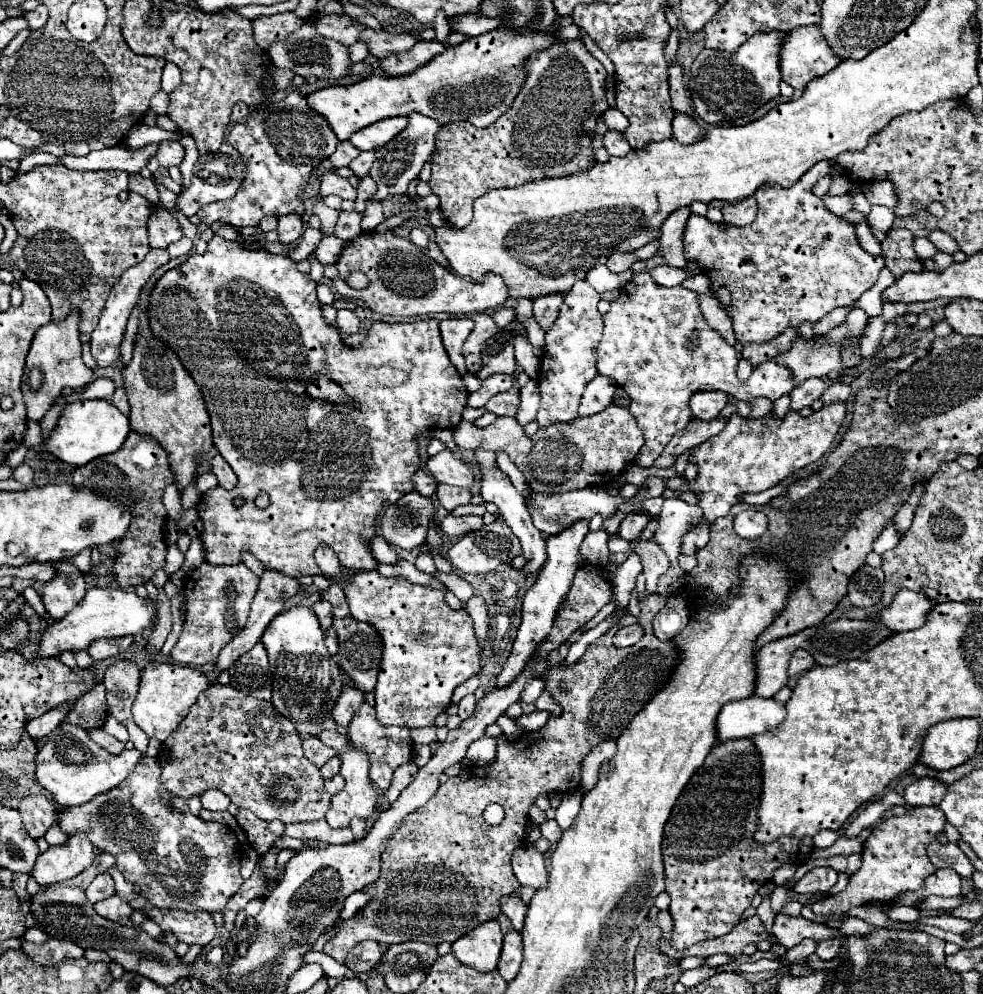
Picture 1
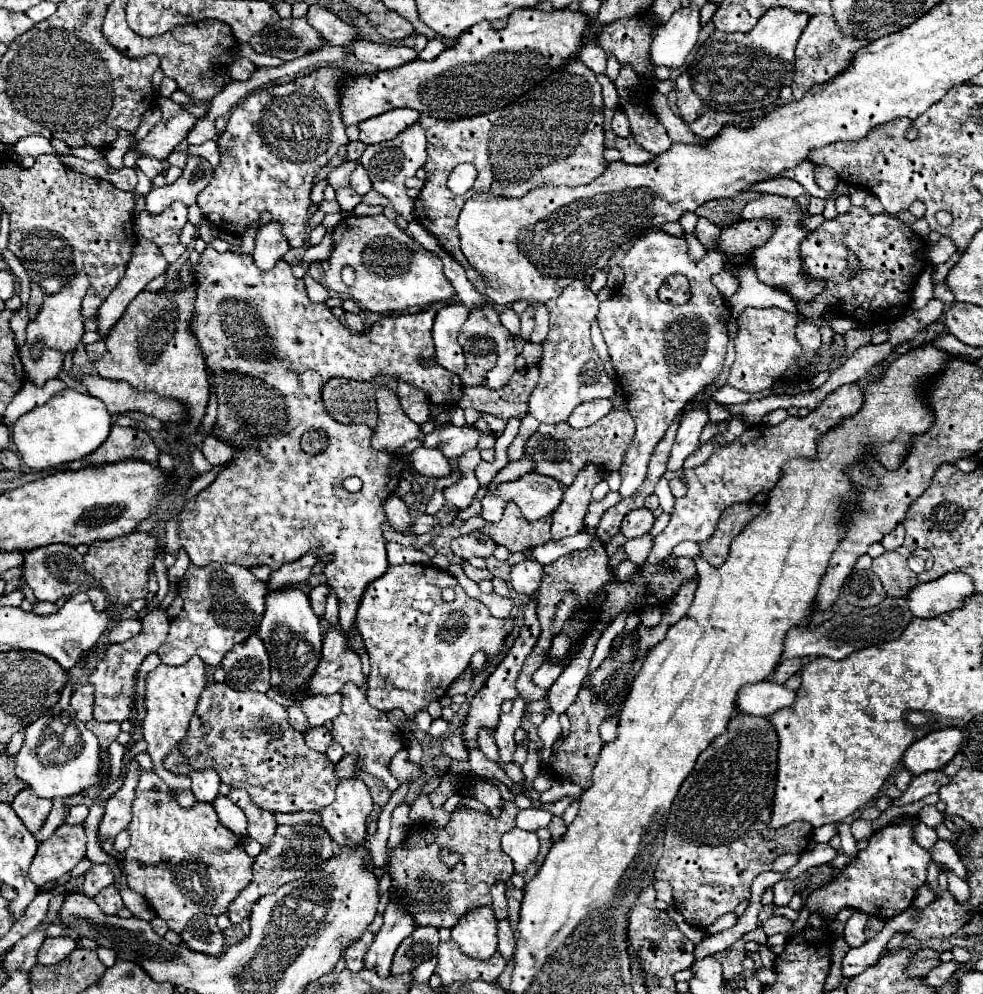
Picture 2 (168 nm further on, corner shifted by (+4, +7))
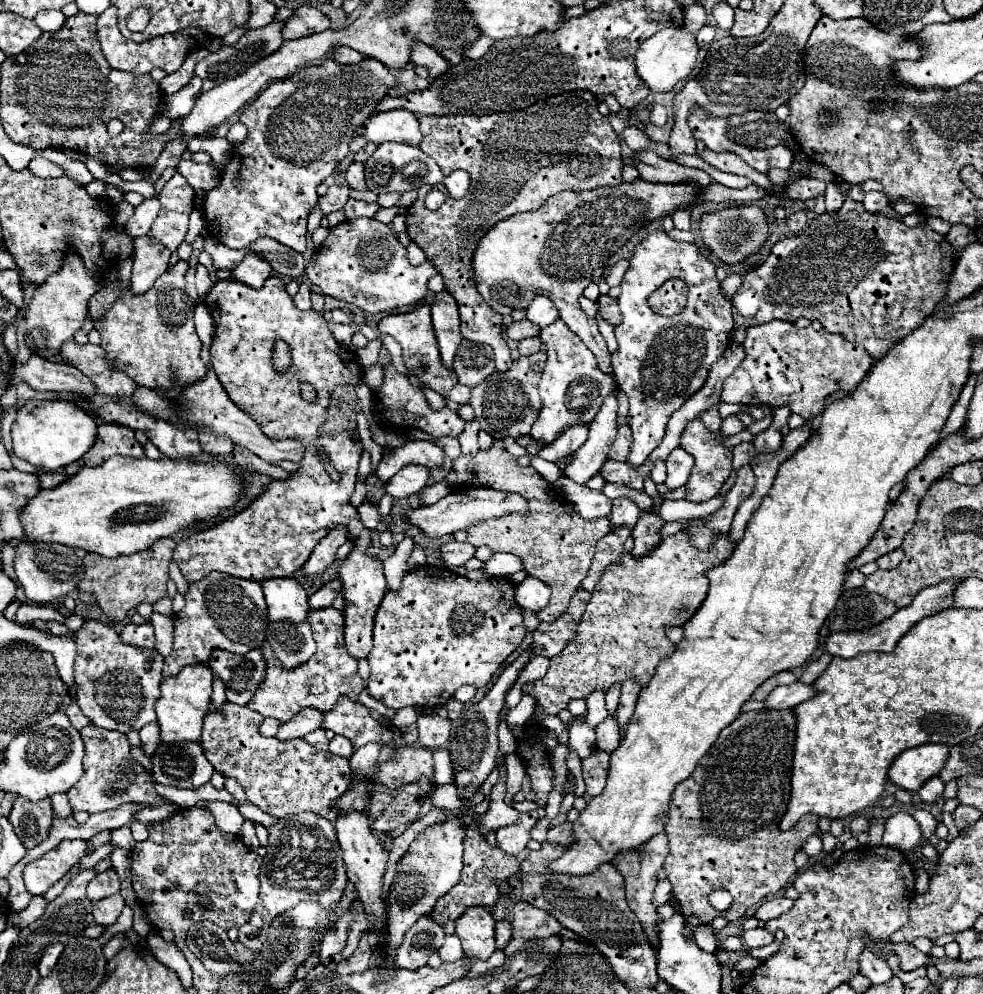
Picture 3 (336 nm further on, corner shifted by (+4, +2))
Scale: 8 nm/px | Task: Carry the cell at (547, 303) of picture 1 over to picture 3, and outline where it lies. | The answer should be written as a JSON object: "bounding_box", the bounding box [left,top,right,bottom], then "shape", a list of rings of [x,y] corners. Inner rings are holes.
{"bounding_box":[519,335,541,355],"shape":[[[539,335],[519,341],[519,353],[521,355],[533,355],[535,351],[539,351],[539,347],[541,347],[541,337]]]}

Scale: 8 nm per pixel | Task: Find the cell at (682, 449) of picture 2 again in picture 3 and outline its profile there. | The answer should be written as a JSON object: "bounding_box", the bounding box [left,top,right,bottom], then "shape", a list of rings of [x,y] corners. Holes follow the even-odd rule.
{"bounding_box":[665,447,695,489],"shape":[[[677,447],[675,451],[671,451],[671,455],[667,457],[667,481],[665,481],[665,485],[671,489],[685,485],[691,477],[693,463],[695,463],[693,455],[689,455],[683,447]]]}

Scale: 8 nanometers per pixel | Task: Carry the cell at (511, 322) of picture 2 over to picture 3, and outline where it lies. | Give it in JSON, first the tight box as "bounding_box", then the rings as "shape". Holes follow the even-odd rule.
{"bounding_box":[507,319,541,341],"shape":[[[525,319],[525,321],[511,323],[511,325],[507,327],[507,337],[513,339],[513,341],[521,341],[521,339],[525,339],[525,337],[539,335],[539,331],[541,331],[539,327],[535,327],[533,323],[527,323],[527,319]]]}

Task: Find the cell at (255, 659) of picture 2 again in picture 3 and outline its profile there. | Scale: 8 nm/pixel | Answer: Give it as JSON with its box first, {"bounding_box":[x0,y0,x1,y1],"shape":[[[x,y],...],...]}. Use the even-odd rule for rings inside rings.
{"bounding_box":[209,649,267,705],"shape":[[[251,649],[245,655],[215,651],[209,659],[209,667],[223,679],[227,687],[227,701],[247,705],[263,683],[267,661],[261,649]]]}

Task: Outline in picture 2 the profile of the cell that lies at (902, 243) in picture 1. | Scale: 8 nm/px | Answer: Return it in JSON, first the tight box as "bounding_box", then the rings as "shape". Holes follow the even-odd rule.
{"bounding_box":[793,206,927,326],"shape":[[[851,206],[849,212],[839,214],[833,220],[825,220],[803,240],[803,244],[799,244],[803,270],[807,270],[811,278],[823,278],[823,282],[827,282],[827,290],[823,290],[815,302],[795,302],[793,298],[793,304],[809,318],[821,318],[821,314],[831,312],[853,318],[863,326],[891,322],[911,308],[913,284],[927,268],[925,248],[927,242],[897,216],[871,216],[871,212],[863,206]],[[845,248],[857,256],[861,272],[847,272]]]}

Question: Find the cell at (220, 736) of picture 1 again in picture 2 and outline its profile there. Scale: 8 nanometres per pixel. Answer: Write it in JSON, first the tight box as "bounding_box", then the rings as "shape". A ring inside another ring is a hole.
{"bounding_box":[181,684,339,814],"shape":[[[209,684],[203,690],[197,710],[189,724],[187,738],[183,738],[181,752],[187,756],[191,768],[217,770],[221,782],[229,784],[231,788],[247,790],[251,800],[267,812],[311,810],[319,814],[325,806],[333,802],[335,788],[339,784],[339,778],[335,776],[335,764],[329,762],[323,752],[311,750],[305,744],[303,734],[287,724],[287,710],[283,706],[271,702],[271,698],[267,698],[265,694],[251,690],[237,692],[231,690],[227,684]]]}

